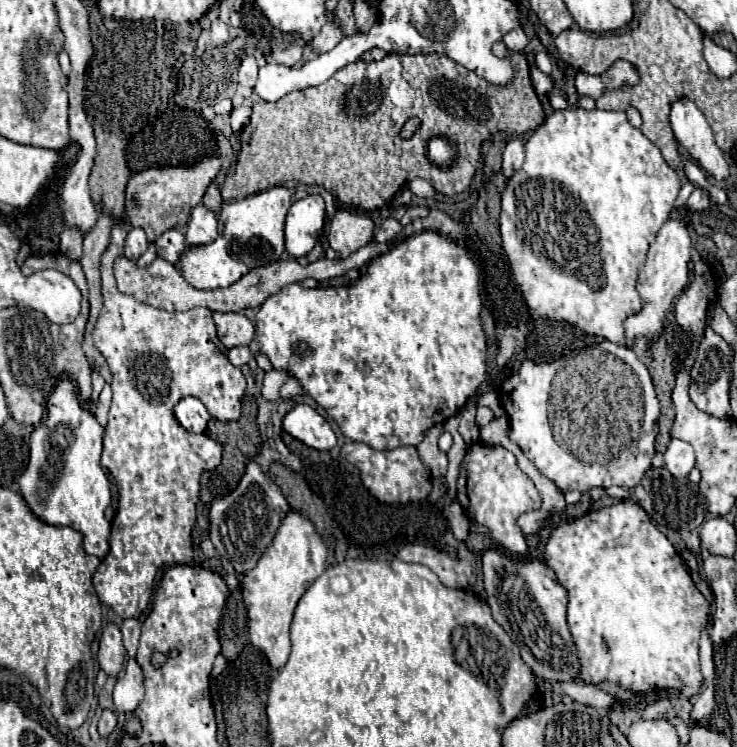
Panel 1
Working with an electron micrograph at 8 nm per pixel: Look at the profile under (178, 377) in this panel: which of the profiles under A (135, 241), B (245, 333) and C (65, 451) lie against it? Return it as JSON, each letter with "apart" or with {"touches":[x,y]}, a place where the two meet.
{"A":{"touches":[123,241]},"B":{"touches":[214,324]},"C":{"touches":[101,448]}}

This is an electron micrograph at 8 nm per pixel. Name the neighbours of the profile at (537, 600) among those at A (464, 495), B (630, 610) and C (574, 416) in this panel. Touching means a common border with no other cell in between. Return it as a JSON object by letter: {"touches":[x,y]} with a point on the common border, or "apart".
{"A":{"touches":[508,552]},"B":{"touches":[565,615]},"C":"apart"}

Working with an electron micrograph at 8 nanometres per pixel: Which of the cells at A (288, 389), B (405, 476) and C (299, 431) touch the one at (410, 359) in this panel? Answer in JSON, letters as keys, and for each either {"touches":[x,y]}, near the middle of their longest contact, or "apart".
{"A":{"touches":[300,383]},"B":{"touches":[380,449]},"C":{"touches":[327,417]}}

